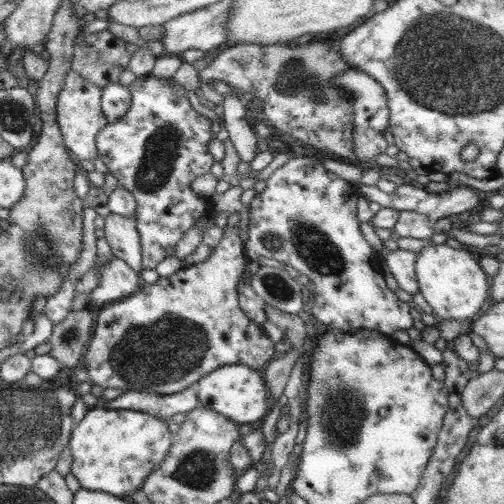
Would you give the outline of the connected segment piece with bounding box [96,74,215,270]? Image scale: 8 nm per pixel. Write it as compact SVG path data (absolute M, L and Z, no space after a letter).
M150 74L143 79L137 78L126 88L131 95L128 113L114 124L107 122L96 135L96 147L100 160L110 169L112 176L118 179L119 186L129 190L136 199L134 219L140 234L142 268L154 270L161 260L172 256L183 234L194 228L202 216L212 212L210 198L198 195L190 187L197 176L210 171L214 164L215 160L208 148L212 139L212 125L210 119L192 108L187 91L172 77L158 78Z

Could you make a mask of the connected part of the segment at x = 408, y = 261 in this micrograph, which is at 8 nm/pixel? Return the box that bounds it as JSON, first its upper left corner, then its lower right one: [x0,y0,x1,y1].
[384,249,419,294]

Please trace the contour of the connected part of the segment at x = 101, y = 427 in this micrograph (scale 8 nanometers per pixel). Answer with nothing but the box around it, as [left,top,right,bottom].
[69,406,173,498]

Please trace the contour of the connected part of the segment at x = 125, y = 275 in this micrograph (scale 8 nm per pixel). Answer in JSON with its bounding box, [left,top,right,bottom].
[90,258,142,306]

